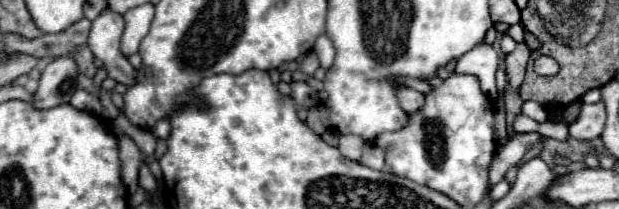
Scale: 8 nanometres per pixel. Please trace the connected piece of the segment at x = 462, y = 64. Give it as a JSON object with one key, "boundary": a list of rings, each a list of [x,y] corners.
{"boundary":[[[482,43],[476,45],[474,49],[470,49],[470,53],[464,53],[456,65],[456,73],[470,73],[476,75],[480,79],[482,91],[490,97],[496,99],[498,91],[496,91],[496,81],[494,81],[494,73],[498,67],[498,53],[494,51],[492,45]]]}

